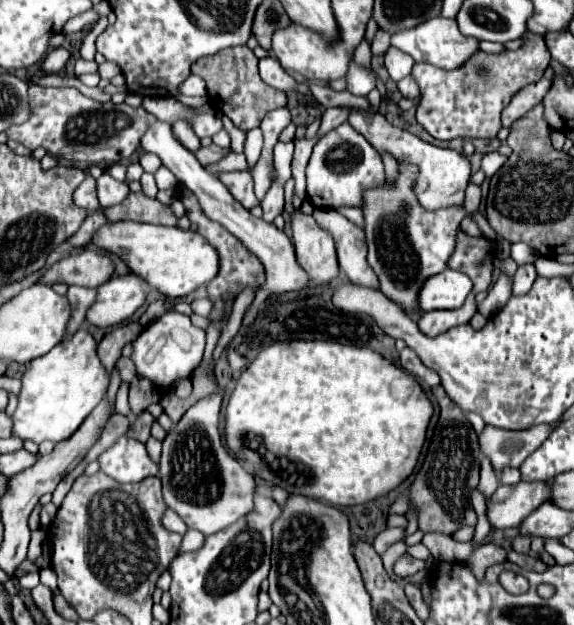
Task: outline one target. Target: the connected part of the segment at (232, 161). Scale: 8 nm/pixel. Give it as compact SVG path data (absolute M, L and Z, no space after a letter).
M229 153L225 159L221 159L219 163L213 163L213 165L207 165L205 167L211 175L217 175L221 171L247 171L249 165L247 165L247 159L243 153Z

